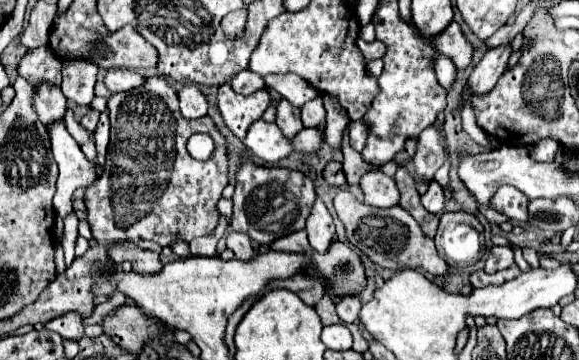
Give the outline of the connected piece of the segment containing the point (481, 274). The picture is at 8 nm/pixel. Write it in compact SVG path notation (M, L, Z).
M477 270L469 276L471 284L475 288L483 288L483 286L491 286L491 284L503 284L505 282L505 276L503 272L497 272L497 274L485 274L485 270Z

